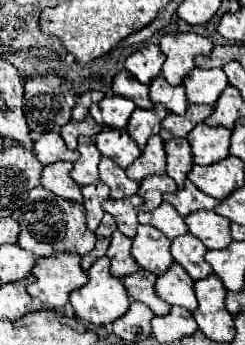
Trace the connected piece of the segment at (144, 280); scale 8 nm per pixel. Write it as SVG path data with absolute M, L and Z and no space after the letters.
M138 270L136 274L128 274L122 278L122 284L128 290L128 296L132 300L140 300L144 302L156 316L164 316L170 310L170 304L166 304L164 300L160 300L154 292L154 280L156 276L148 270Z

